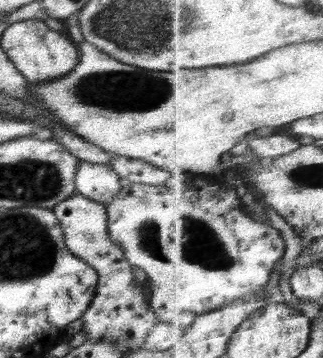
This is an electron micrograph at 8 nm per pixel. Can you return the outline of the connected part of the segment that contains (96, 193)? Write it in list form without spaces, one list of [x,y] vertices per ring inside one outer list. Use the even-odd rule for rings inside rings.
[[[79,161],[75,190],[89,200],[107,204],[123,187],[123,181],[109,165]]]

